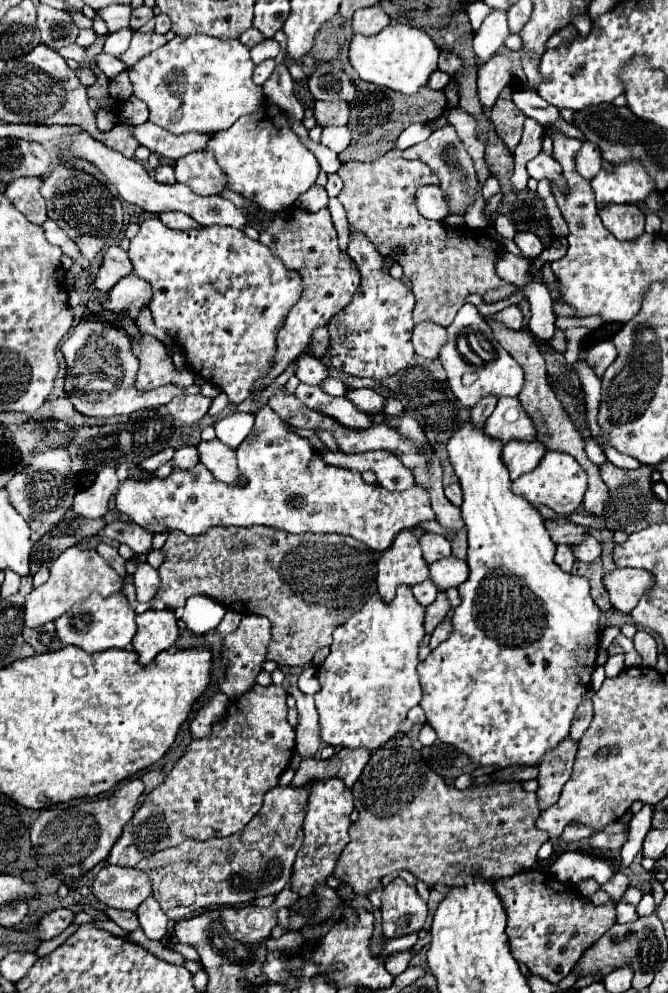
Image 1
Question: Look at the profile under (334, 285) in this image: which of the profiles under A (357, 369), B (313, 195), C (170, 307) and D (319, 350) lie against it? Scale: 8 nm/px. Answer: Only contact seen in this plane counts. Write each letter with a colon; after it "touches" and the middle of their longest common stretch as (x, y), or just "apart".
A: touches (355, 290)
B: touches (307, 210)
C: touches (289, 310)
D: touches (311, 335)

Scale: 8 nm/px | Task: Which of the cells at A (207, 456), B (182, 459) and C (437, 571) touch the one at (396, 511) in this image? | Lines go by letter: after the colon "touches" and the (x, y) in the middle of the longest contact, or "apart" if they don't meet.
A: touches (224, 481)
B: touches (187, 468)
C: apart

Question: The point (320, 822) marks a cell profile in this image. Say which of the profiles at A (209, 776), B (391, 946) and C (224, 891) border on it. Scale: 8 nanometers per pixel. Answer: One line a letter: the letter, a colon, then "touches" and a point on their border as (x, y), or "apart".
A: apart
B: apart
C: touches (303, 837)

